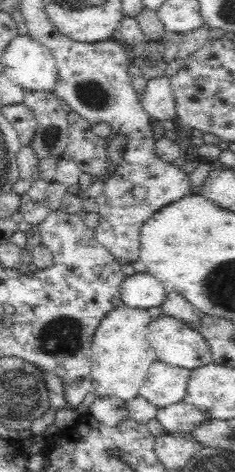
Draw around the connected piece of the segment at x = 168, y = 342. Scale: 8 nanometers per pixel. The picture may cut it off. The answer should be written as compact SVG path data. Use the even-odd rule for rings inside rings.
M163 314L157 319L153 319L148 325L146 338L157 356L156 360L165 362L170 366L191 371L212 363L211 350L204 337L195 328L189 327L177 318Z

